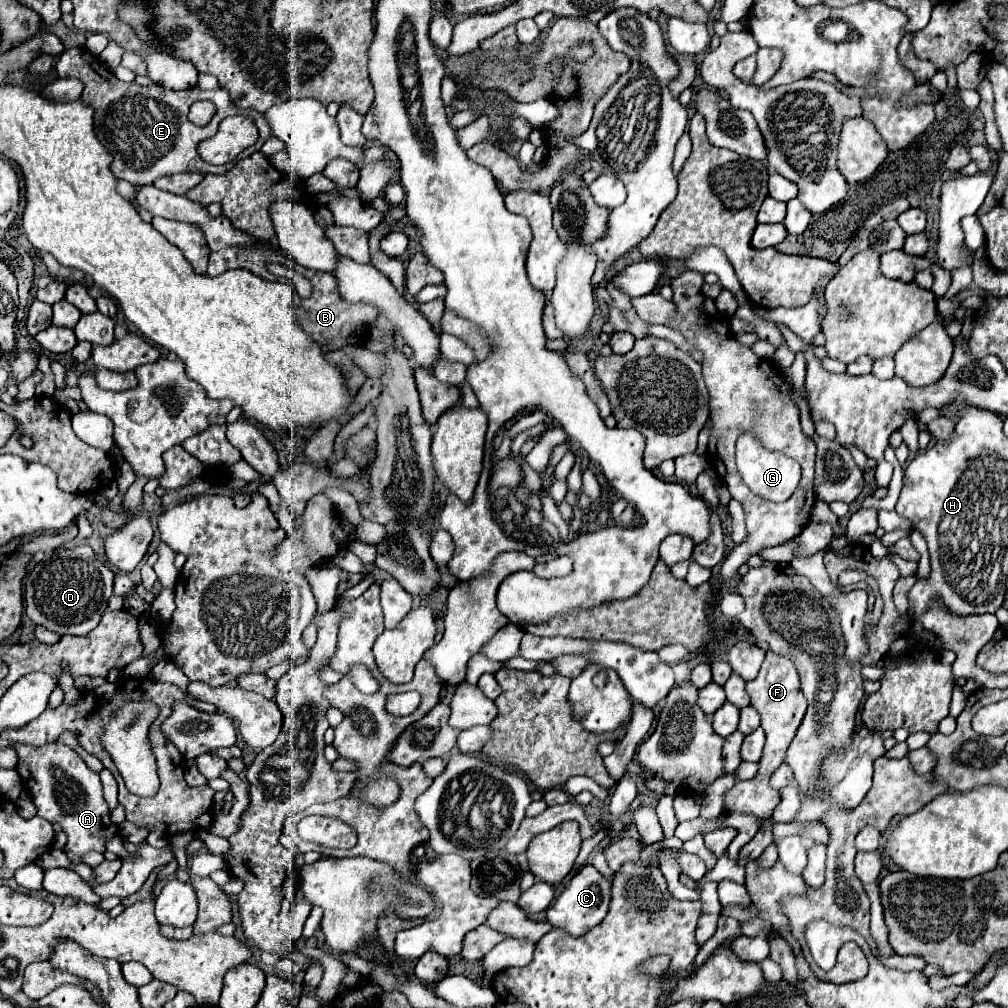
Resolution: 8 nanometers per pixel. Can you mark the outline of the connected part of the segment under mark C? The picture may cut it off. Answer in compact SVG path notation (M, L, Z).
M587 864L571 878L563 894L553 902L553 906L547 908L547 922L555 928L567 930L573 936L583 936L587 930L591 930L605 918L609 902L611 902L611 882L603 878L595 866Z

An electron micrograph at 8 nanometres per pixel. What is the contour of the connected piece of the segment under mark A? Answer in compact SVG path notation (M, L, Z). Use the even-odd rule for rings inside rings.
M45 744L45 746L15 746L19 754L17 770L25 782L25 788L31 792L37 806L37 814L51 824L59 824L67 834L67 850L77 856L87 852L105 852L105 842L119 834L119 826L109 818L109 806L103 798L103 788L99 774L93 772L85 760L75 754L69 746L63 744ZM63 788L69 788L69 798L63 798Z

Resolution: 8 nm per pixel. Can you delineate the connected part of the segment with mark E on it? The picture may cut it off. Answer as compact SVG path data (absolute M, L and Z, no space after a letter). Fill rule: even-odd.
M69 48L65 50L57 64L55 64L57 76L61 78L77 78L83 82L83 94L87 106L93 106L95 110L95 126L97 126L97 138L99 142L113 154L111 170L117 178L125 178L133 186L145 186L151 184L159 176L177 174L177 172L201 172L201 174L225 174L233 168L233 162L225 166L213 166L197 154L197 144L209 136L213 136L217 124L231 114L245 114L255 120L259 128L259 140L247 150L247 154L261 150L267 138L271 138L269 126L261 112L257 110L241 110L233 104L229 98L229 92L225 88L215 90L199 90L197 86L191 90L169 90L157 84L139 86L135 82L121 82L95 54L91 54L85 48ZM195 100L213 100L217 106L215 116L207 126L197 126L189 122L189 106Z

